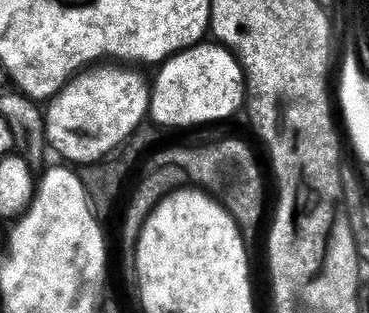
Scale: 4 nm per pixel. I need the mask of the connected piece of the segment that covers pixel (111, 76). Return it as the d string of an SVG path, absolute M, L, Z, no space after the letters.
M101 64L96 68L86 69L84 72L78 73L77 77L72 78L48 103L49 110L47 106L44 111L45 137L48 145L52 149L54 146L66 158L62 158L66 163L100 162L102 158L107 158L118 148L124 147L132 139L134 132L149 118L151 86L133 70L136 69L122 68L117 64Z

